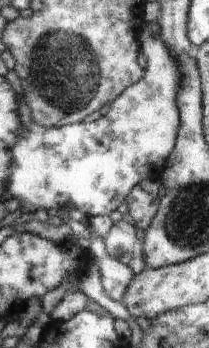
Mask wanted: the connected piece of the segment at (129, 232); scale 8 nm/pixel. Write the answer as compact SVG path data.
M126 221L114 222L105 243L106 253L114 260L128 265L133 258L133 247L138 242L137 229Z

